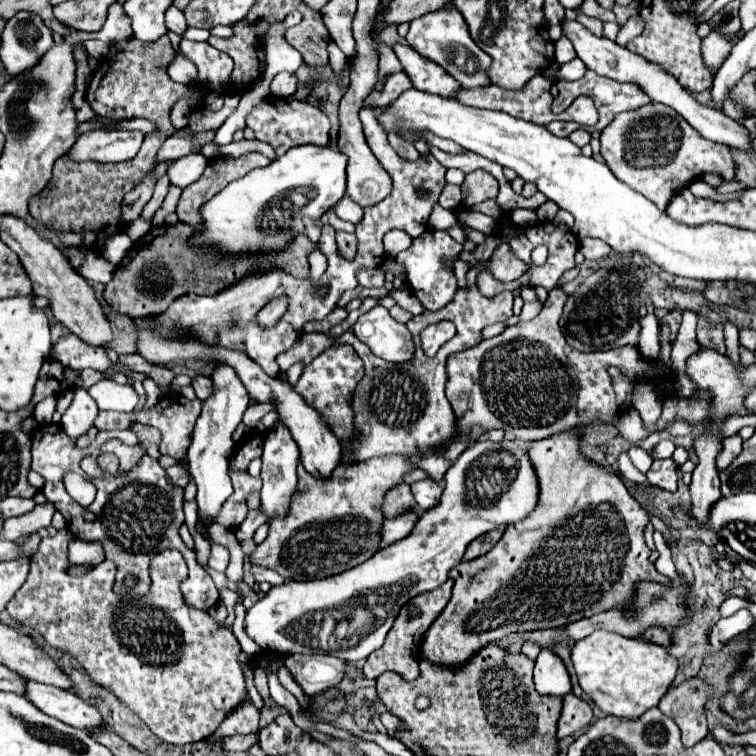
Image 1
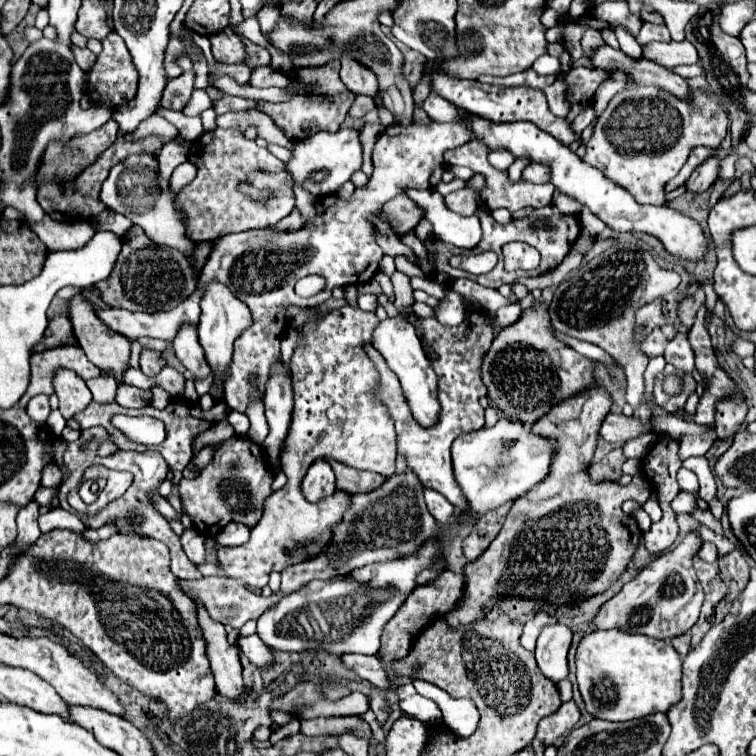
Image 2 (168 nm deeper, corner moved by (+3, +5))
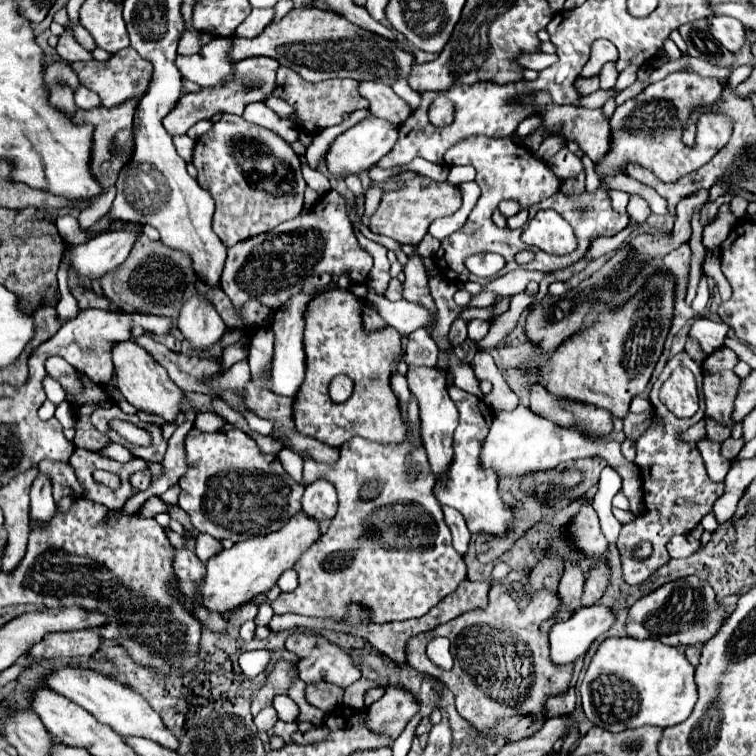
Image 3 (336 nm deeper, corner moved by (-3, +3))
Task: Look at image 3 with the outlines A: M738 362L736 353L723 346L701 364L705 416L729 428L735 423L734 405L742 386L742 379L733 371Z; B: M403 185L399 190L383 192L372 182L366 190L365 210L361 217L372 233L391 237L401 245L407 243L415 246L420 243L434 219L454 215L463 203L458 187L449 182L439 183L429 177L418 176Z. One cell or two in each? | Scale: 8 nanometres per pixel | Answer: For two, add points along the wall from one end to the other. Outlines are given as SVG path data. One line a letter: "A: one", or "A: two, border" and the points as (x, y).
A: one
B: two, border (384, 192), (381, 195), (378, 206), (368, 218), (369, 226)

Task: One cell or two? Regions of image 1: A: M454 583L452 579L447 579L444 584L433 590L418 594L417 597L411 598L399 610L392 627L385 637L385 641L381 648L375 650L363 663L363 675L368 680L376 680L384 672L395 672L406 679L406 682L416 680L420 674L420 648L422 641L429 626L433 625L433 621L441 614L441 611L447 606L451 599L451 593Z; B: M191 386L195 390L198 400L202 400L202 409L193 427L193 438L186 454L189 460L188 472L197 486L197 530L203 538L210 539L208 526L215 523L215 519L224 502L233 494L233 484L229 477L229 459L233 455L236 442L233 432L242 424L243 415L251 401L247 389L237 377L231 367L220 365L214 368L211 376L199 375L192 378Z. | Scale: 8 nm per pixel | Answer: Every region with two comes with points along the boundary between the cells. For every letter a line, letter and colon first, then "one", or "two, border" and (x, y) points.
A: one
B: two, border (210, 376), (213, 384), (212, 392), (202, 401)

